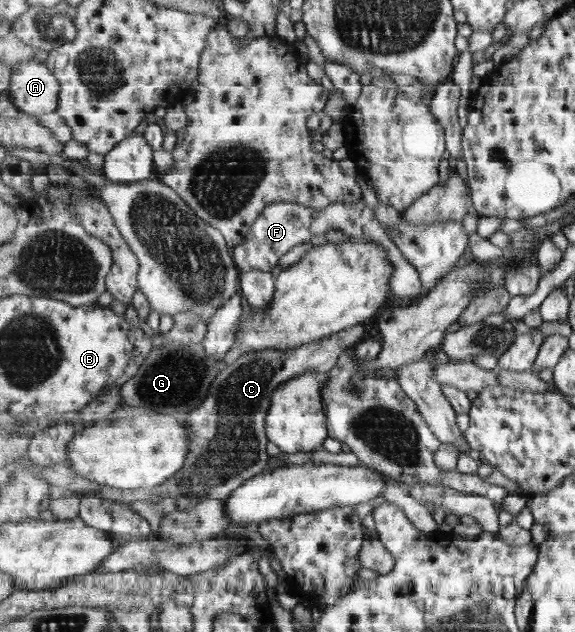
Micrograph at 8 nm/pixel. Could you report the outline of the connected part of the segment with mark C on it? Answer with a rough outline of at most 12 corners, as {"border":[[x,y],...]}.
{"border":[[368,325],[296,349],[248,352],[199,409],[172,511],[227,499],[271,458],[276,388],[332,372]]}

